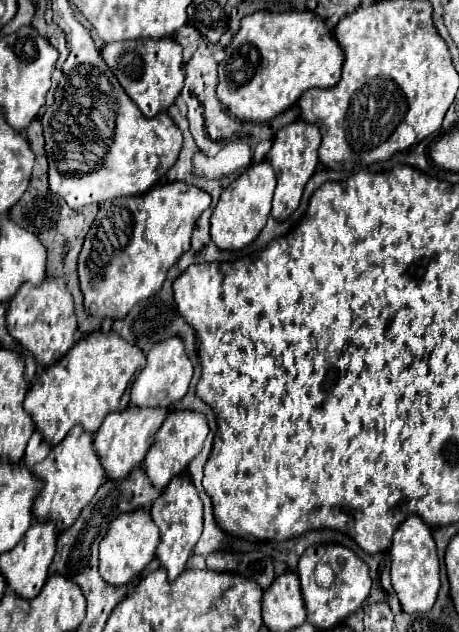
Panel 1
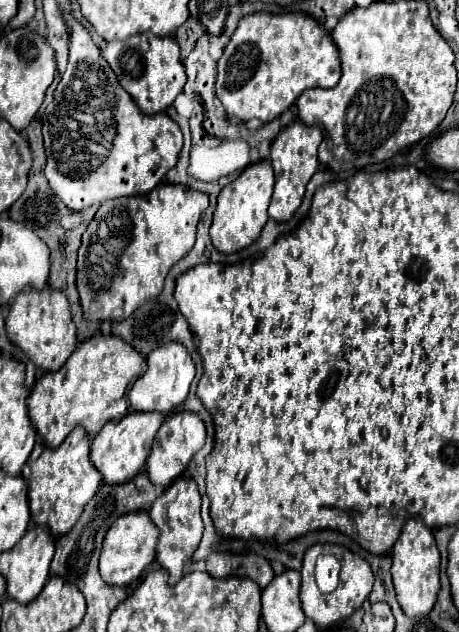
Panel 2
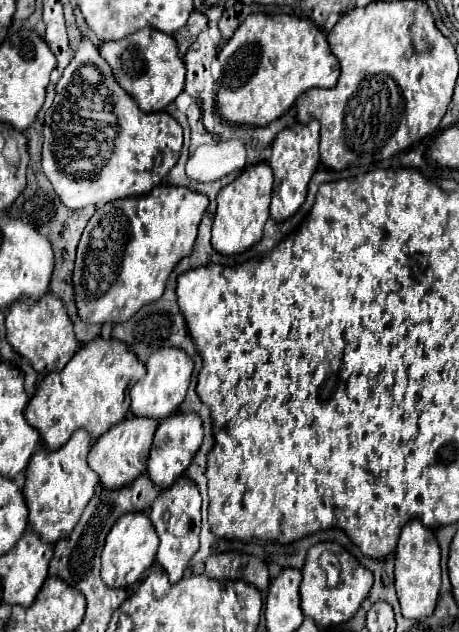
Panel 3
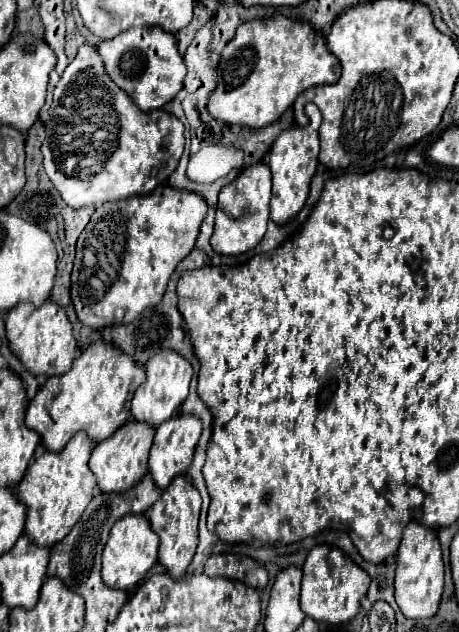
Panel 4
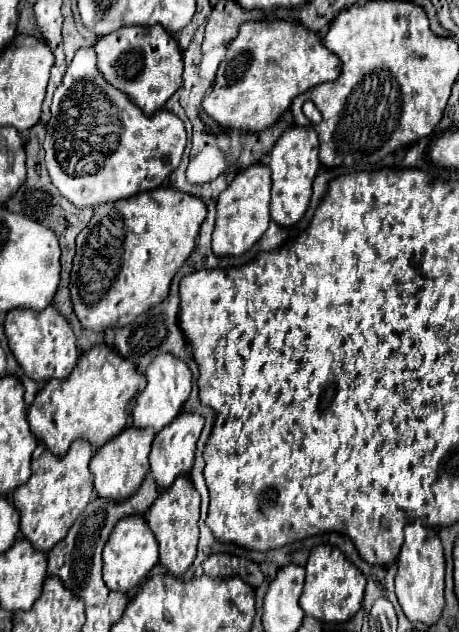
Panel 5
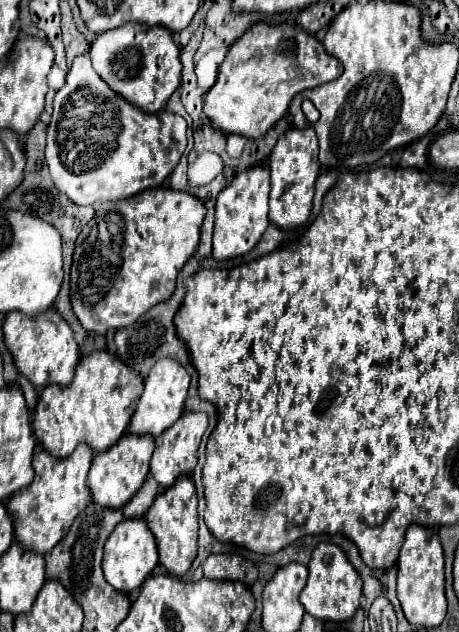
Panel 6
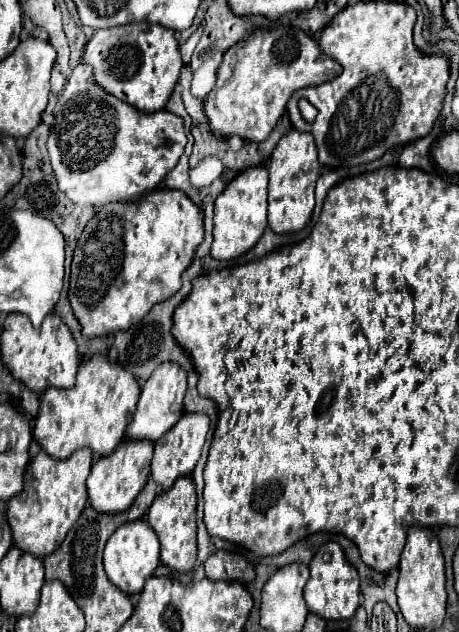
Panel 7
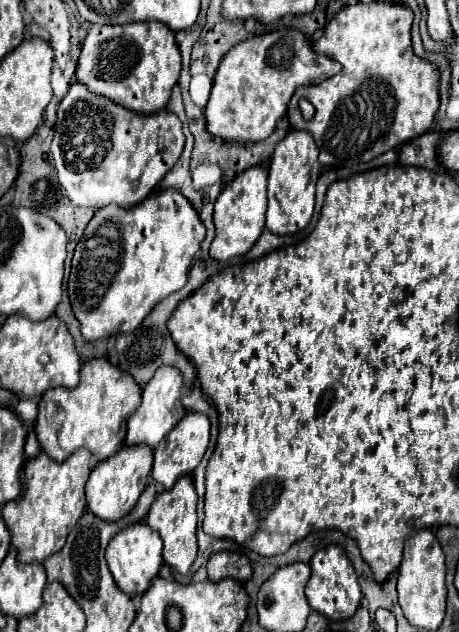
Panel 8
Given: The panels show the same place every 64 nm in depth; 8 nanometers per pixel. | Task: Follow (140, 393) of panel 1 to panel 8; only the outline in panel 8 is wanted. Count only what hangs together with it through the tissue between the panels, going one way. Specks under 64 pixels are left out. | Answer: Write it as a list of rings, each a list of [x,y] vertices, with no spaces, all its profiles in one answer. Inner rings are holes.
[[[162,366],[160,370],[156,370],[154,378],[142,390],[142,404],[128,420],[128,434],[124,444],[148,444],[150,448],[156,448],[162,442],[162,438],[182,420],[184,414],[186,410],[182,406],[182,374],[172,366]]]

